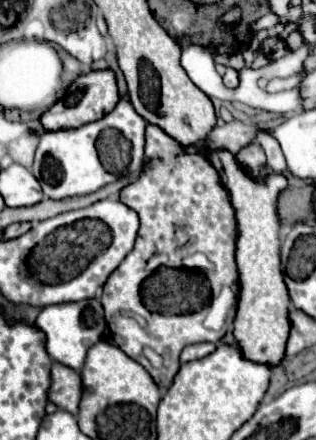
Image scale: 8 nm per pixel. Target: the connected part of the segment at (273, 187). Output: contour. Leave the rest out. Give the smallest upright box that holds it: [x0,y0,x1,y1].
[209,151,289,367]

